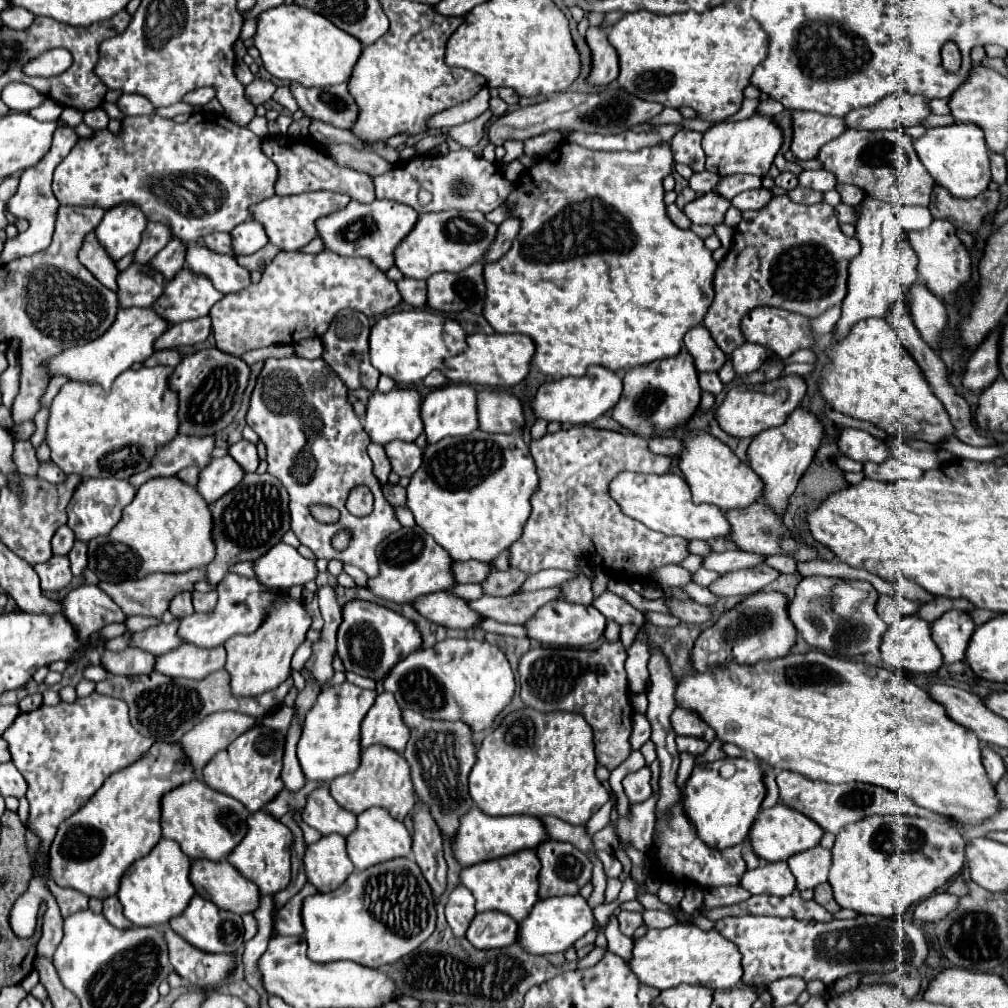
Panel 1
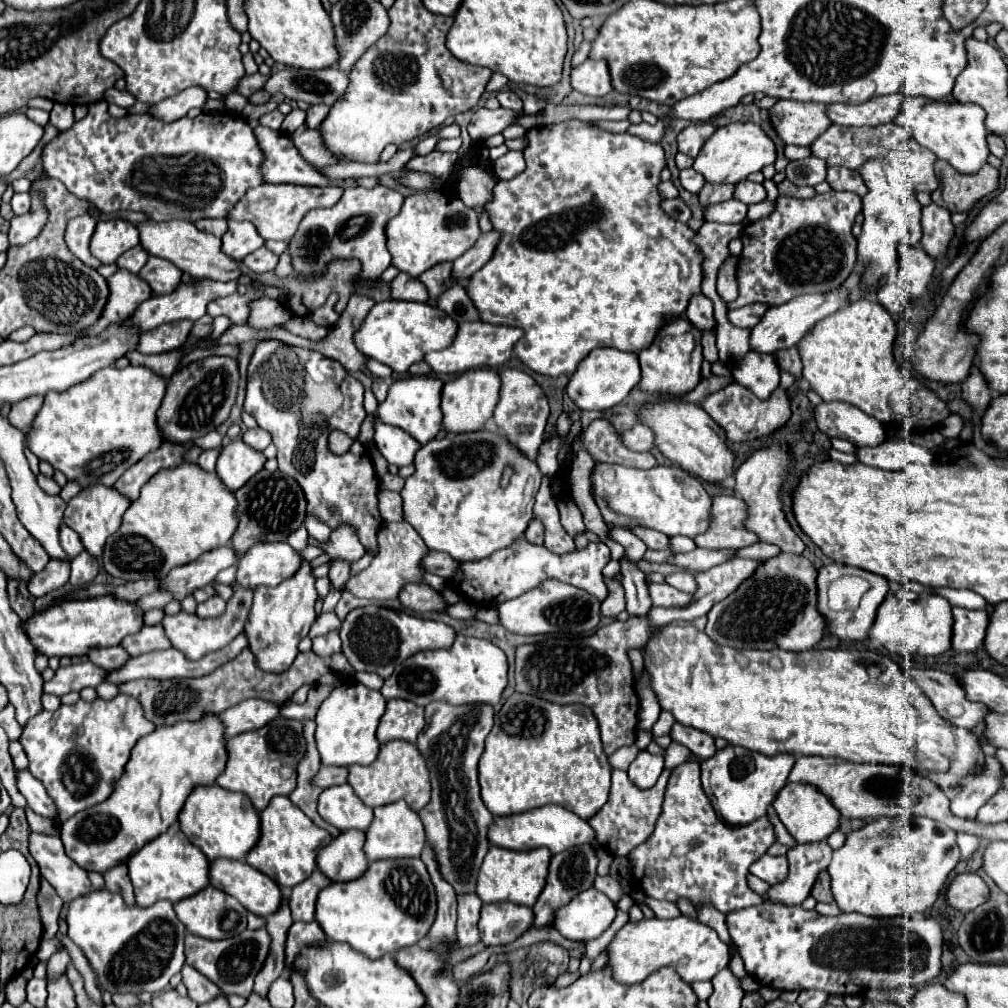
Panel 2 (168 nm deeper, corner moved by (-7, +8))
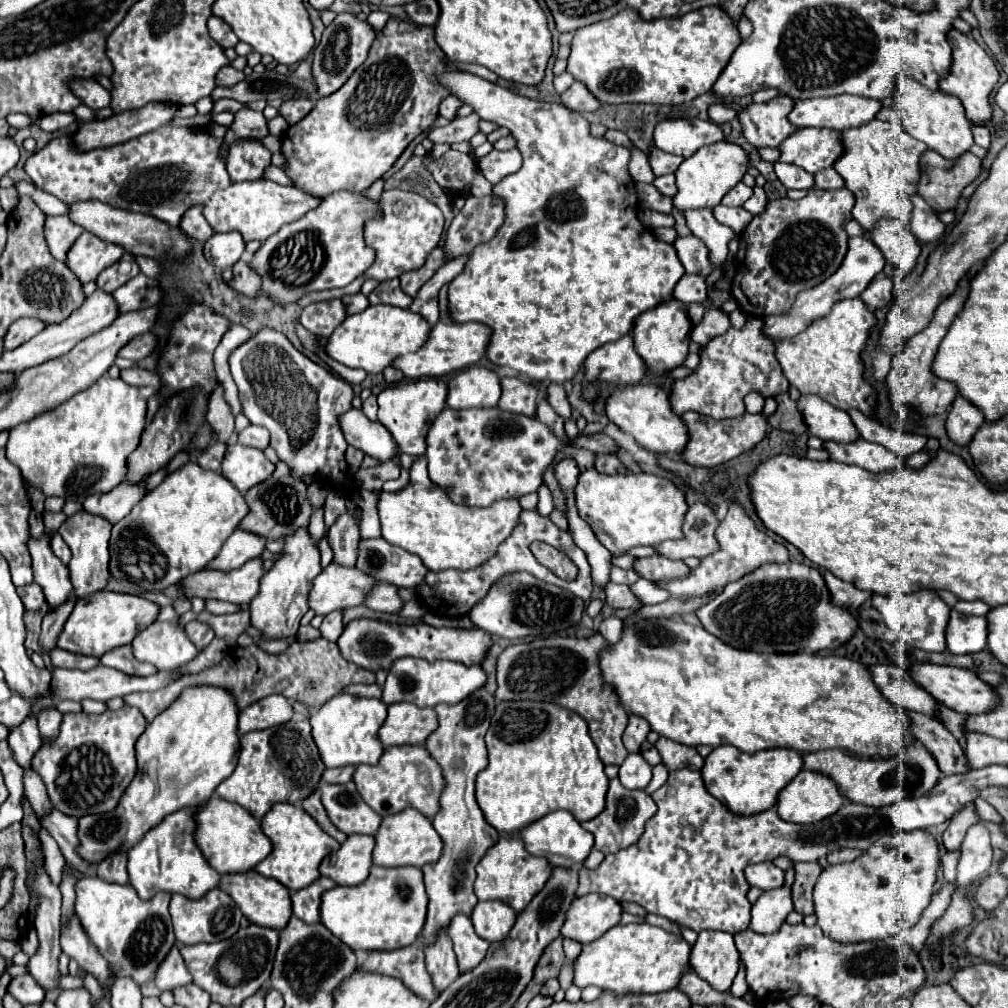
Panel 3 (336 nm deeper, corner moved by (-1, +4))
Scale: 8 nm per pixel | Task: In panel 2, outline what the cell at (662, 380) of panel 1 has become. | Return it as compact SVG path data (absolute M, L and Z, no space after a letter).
M673 317L673 321L665 321L661 333L657 333L653 343L639 353L639 363L641 363L639 387L647 393L683 395L699 383L701 361L703 361L703 349L701 349L699 329L695 329L695 325L691 325L687 317Z

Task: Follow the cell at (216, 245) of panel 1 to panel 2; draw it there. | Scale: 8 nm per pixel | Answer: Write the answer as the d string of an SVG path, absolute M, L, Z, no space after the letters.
M201 219L201 221L195 221L193 225L197 225L197 229L201 229L201 231L217 235L217 237L223 237L223 233L227 231L227 219Z

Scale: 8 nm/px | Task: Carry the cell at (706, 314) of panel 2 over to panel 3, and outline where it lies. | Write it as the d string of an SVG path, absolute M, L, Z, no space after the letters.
M683 275L679 285L675 287L673 297L685 305L691 303L705 303L707 301L707 283L703 277L691 277Z

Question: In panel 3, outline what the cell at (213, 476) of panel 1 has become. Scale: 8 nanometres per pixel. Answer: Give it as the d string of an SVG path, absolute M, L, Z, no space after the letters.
M229 445L221 473L227 477L241 493L257 485L259 481L265 481L273 473L275 465L265 459L263 451L243 447L243 445Z

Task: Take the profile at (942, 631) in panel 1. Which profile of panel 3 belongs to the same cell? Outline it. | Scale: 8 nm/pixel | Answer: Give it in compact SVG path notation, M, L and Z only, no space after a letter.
M953 609L947 625L947 649L953 655L967 655L983 651L985 645L987 645L985 617L969 617Z

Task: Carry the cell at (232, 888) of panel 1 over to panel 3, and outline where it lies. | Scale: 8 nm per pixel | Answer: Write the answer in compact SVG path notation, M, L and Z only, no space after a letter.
M247 871L247 873L227 873L221 875L221 881L217 885L221 891L225 891L241 909L241 913L255 925L259 927L269 927L281 931L289 917L291 917L291 899L289 899L289 889L277 883L275 879L267 879L259 875L257 871Z

